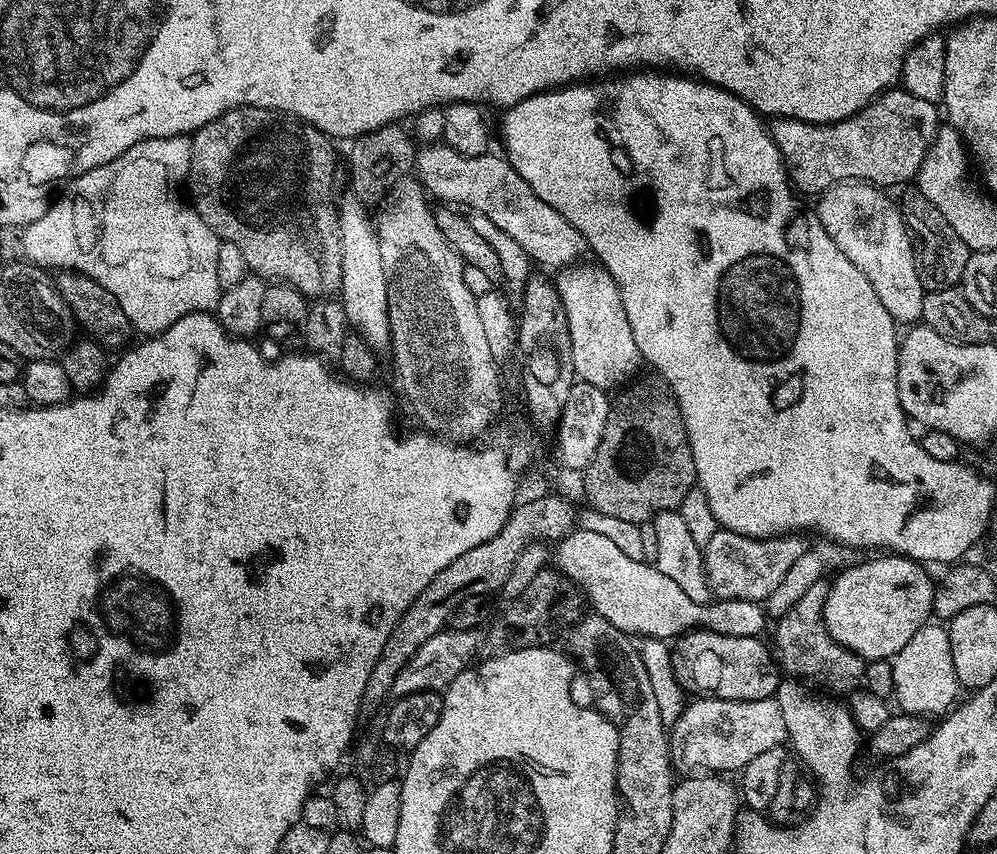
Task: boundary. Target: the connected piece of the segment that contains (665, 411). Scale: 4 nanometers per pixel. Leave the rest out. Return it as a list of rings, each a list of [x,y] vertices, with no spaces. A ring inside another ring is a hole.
[[[637,379],[629,383],[619,393],[621,396],[611,401],[598,450],[583,473],[584,492],[588,495],[589,502],[602,515],[609,516],[612,520],[621,520],[624,524],[647,525],[659,512],[679,509],[680,503],[691,494],[692,488],[694,492],[697,487],[694,454],[690,450],[678,402],[663,380],[651,379]]]

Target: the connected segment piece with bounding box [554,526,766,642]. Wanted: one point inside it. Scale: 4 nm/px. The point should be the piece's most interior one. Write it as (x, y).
(634, 596)

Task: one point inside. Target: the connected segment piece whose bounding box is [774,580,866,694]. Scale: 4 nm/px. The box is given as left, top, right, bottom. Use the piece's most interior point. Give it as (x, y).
(808, 653)

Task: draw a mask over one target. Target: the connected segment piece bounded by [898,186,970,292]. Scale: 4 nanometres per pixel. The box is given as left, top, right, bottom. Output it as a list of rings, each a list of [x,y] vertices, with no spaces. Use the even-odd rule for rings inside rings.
[[[908,186],[901,192],[904,193],[898,196],[900,217],[904,219],[904,224],[914,237],[914,244],[918,249],[918,282],[922,282],[925,292],[956,288],[964,277],[970,255],[966,242],[962,242],[958,234],[954,234],[954,226],[950,226],[950,222],[942,218],[942,210],[938,210],[938,206],[934,206],[934,202],[930,202],[930,198],[926,198],[926,194],[922,194],[919,187]]]

